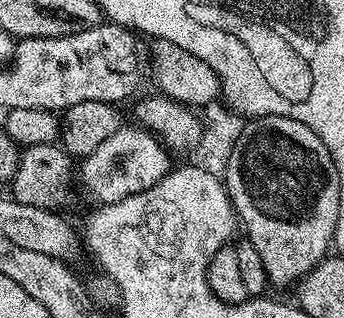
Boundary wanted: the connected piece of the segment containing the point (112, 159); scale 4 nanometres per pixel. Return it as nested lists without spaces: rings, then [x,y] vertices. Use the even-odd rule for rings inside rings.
[[[134,123],[123,124],[105,143],[100,143],[96,151],[80,161],[80,181],[90,197],[95,197],[102,205],[111,205],[128,195],[148,191],[172,168],[171,154],[165,145],[152,133]]]

